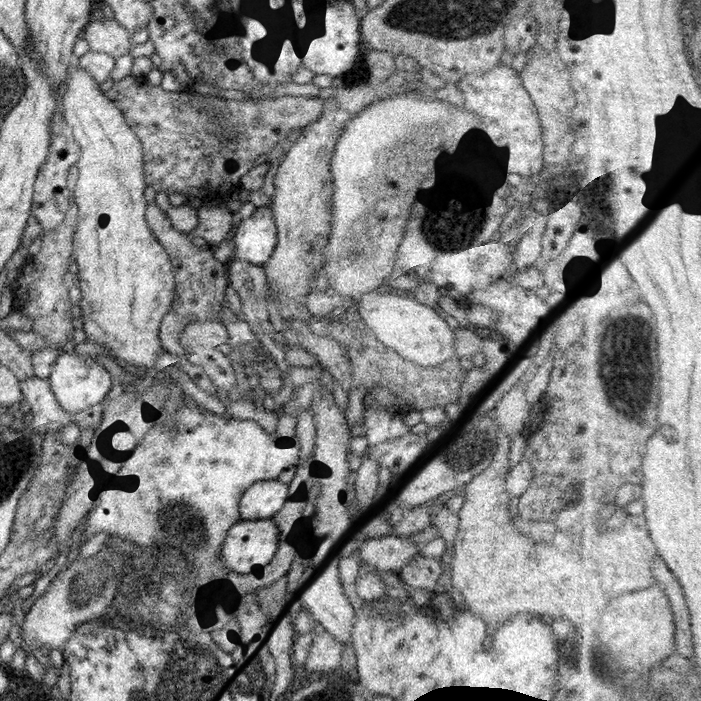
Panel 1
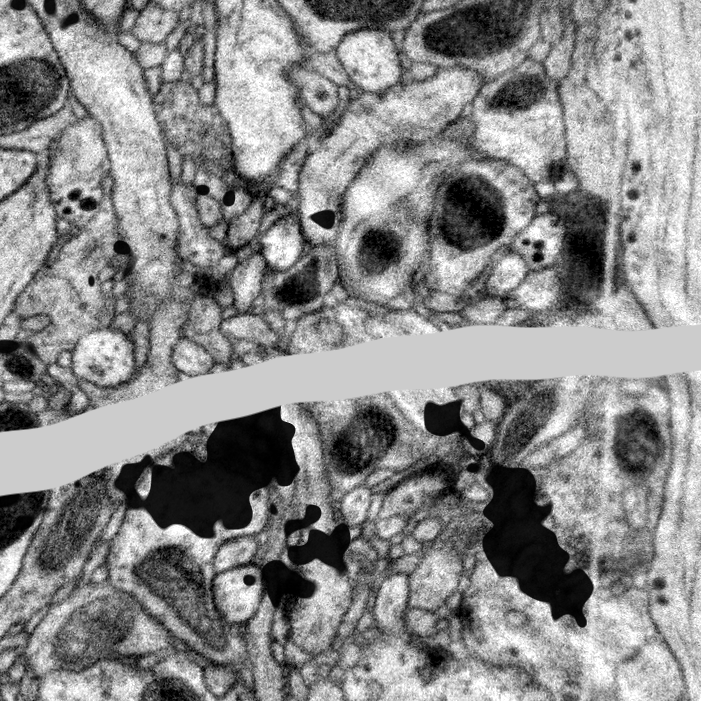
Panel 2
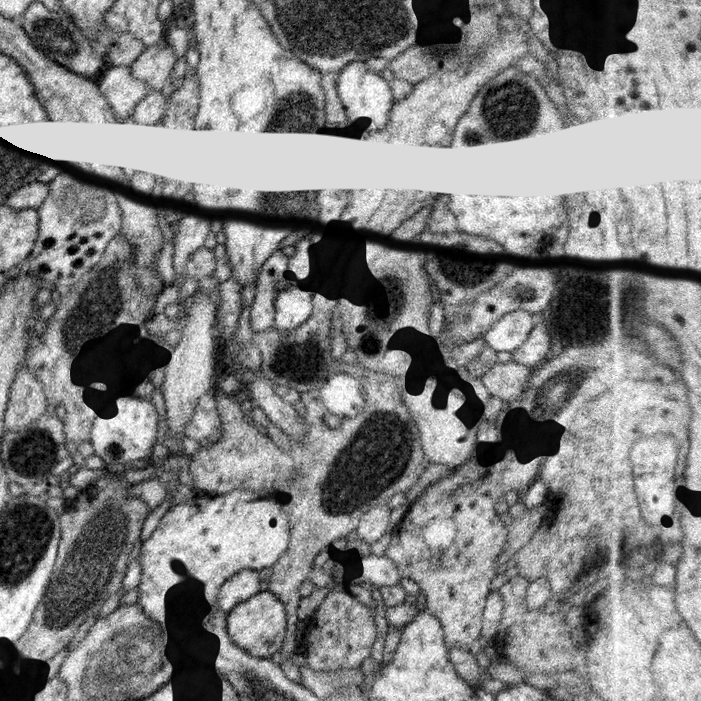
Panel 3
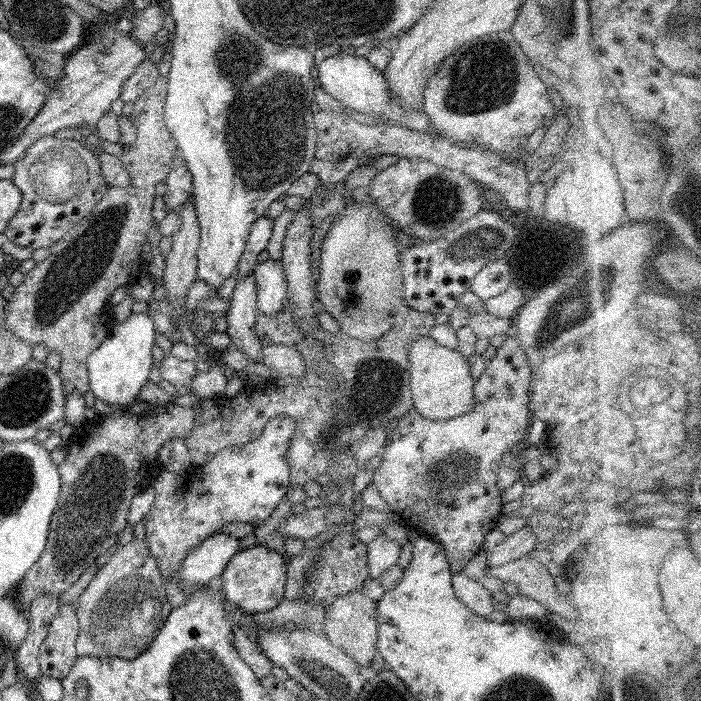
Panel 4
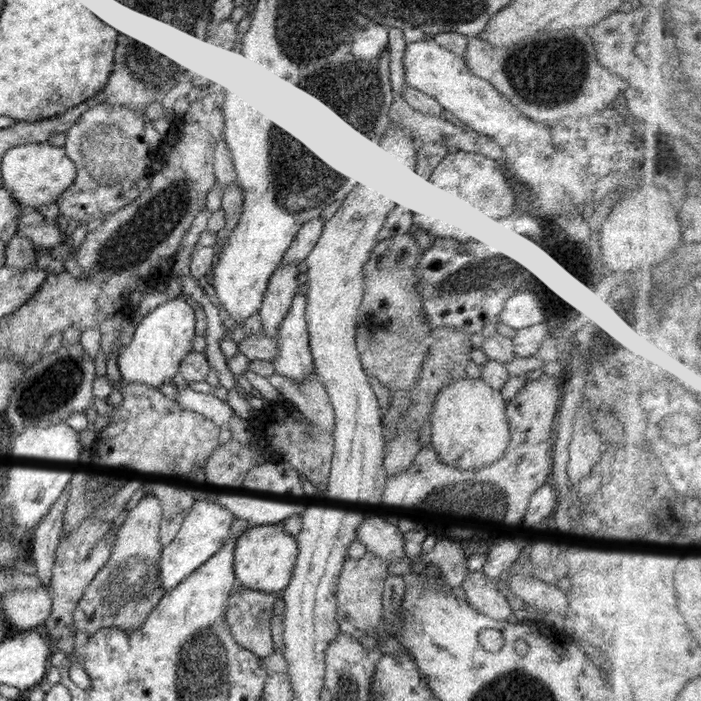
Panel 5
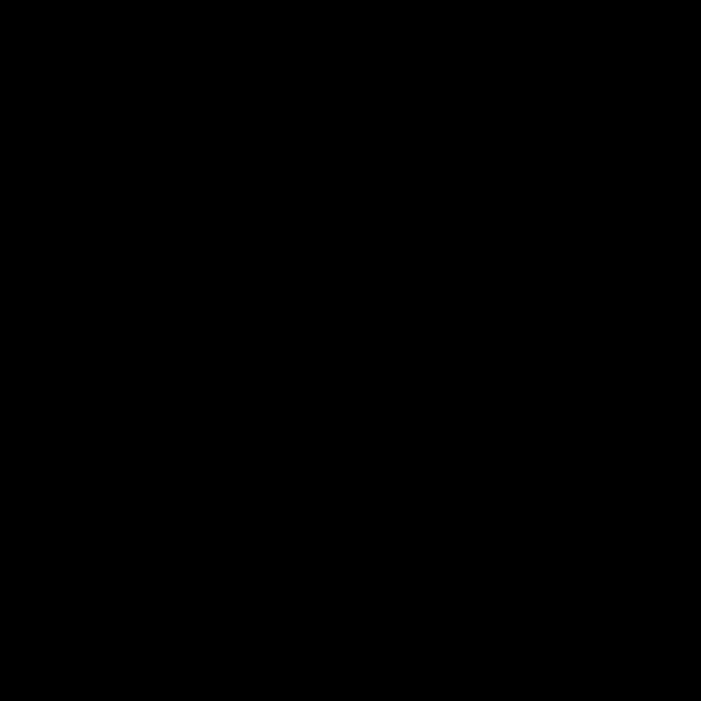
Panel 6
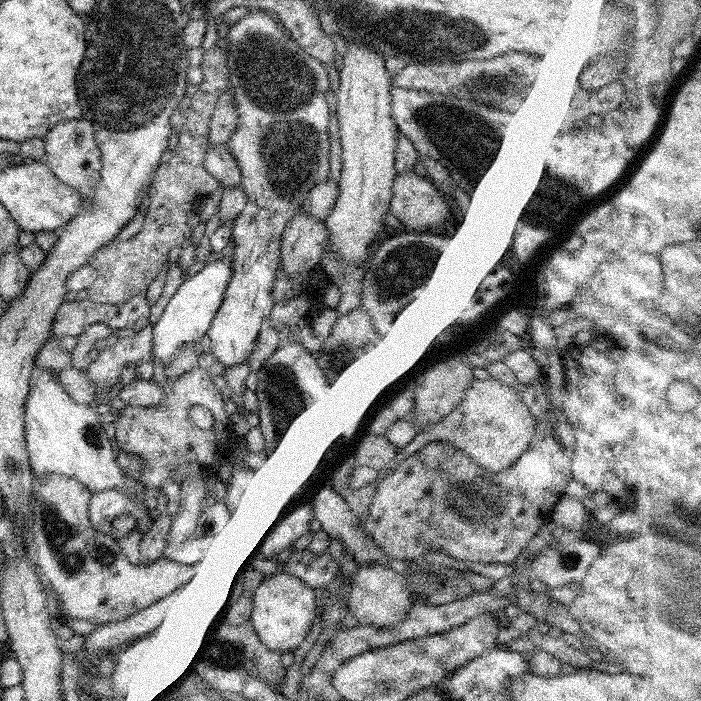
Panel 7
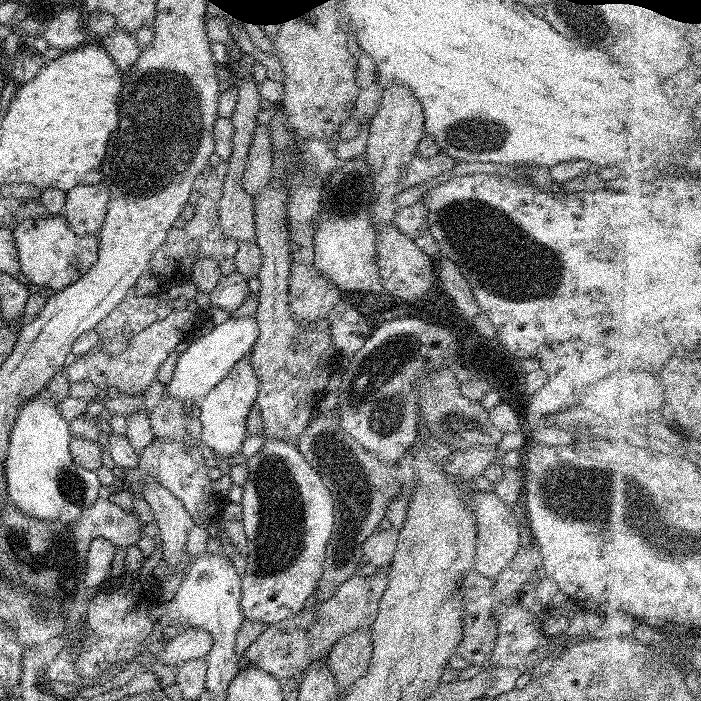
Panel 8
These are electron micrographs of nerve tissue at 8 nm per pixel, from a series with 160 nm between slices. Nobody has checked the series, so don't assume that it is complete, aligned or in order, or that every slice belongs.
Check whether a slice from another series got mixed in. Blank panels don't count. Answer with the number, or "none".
none

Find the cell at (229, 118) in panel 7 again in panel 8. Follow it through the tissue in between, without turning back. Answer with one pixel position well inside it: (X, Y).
(259, 174)

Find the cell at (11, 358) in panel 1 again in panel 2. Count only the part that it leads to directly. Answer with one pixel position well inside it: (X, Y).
(68, 294)

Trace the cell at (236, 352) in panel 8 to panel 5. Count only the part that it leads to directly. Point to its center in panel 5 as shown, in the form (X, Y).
(159, 345)

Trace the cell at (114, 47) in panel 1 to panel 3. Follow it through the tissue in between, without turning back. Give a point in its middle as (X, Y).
(156, 64)

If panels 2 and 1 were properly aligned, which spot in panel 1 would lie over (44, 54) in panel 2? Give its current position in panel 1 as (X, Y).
(4, 54)

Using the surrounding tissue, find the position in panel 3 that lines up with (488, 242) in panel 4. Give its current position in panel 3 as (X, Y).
(509, 297)

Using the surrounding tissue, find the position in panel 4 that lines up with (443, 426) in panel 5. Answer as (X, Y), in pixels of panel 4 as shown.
(423, 392)

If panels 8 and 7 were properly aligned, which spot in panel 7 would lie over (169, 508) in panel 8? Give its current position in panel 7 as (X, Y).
(182, 440)

